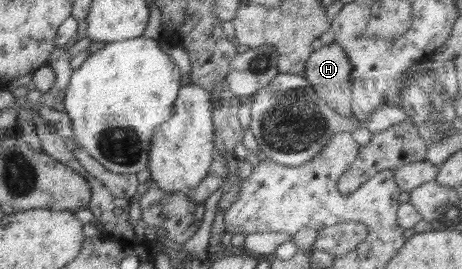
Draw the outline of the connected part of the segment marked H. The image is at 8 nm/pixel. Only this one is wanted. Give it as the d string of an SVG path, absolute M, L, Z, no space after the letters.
M336 42L328 46L322 46L315 50L305 62L303 76L313 86L317 94L322 97L340 116L346 119L354 119L352 110L351 82L349 81L352 65L345 50Z

